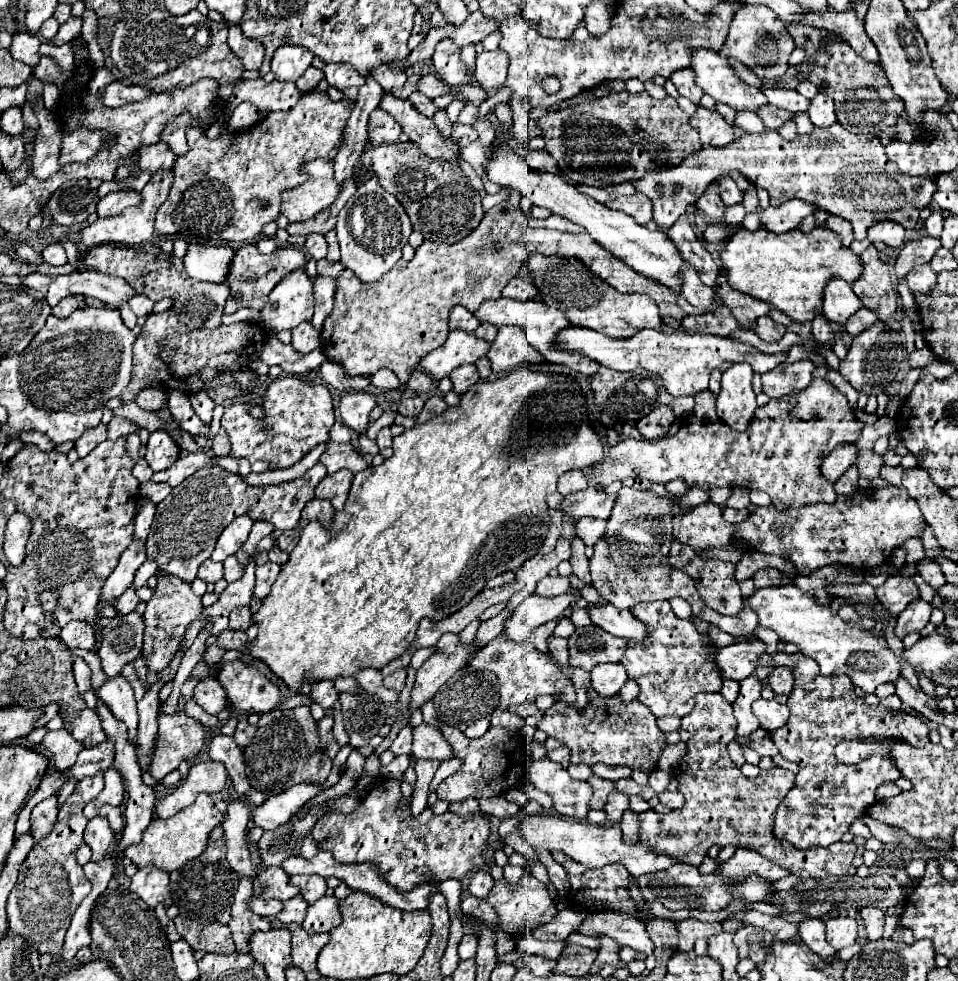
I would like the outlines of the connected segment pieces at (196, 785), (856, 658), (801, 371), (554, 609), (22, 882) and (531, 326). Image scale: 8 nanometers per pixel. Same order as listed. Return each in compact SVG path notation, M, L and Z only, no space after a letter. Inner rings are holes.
M198 762L192 764L188 778L172 792L168 794L162 802L156 806L156 818L170 818L182 808L190 806L200 792L220 792L224 790L228 780L226 766L220 762Z
M778 586L756 590L748 598L752 610L758 614L760 626L772 628L782 642L792 642L804 656L818 662L820 674L846 674L854 686L864 692L874 692L884 682L896 682L900 678L900 662L888 644L880 644L872 630L864 630L844 622L838 614L832 614L830 604L818 604L814 592L802 592L798 586Z
M808 360L794 362L794 364L780 364L776 370L770 370L768 374L762 374L762 388L764 394L770 398L782 398L792 392L804 390L812 382L812 370L814 364Z
M570 588L566 594L560 594L556 598L540 598L538 594L530 594L526 600L520 603L504 620L502 636L512 642L526 642L530 640L532 632L554 620L560 612L564 612L572 602L580 600L580 590Z
M104 772L82 778L76 790L66 798L58 810L58 820L52 832L34 844L28 858L20 866L18 882L8 898L8 922L16 934L28 938L30 944L38 946L38 952L48 952L54 960L60 960L60 950L64 946L64 934L70 926L72 914L78 904L90 894L90 882L84 876L82 866L76 862L76 850L84 842L82 834L88 818L82 814L84 806L98 796L104 788Z
M498 298L498 300L488 300L484 302L476 312L474 316L480 320L480 322L490 322L494 326L522 326L524 332L526 332L526 338L530 342L530 346L534 350L538 350L546 362L552 362L552 364L564 364L564 366L570 366L574 368L574 354L572 352L566 352L566 350L560 350L556 346L556 340L558 340L558 334L560 330L564 328L570 328L570 320L554 306L546 306L544 302L540 300L526 300L526 302L520 302L520 300L508 300L508 298Z

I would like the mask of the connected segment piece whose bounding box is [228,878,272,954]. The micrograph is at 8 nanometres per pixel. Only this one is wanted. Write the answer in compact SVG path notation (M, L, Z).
M242 878L240 886L236 890L234 896L234 904L232 904L232 918L228 922L228 928L232 930L232 938L236 944L236 952L248 954L250 952L250 936L256 930L270 930L272 924L270 920L256 916L248 910L248 898L252 898L252 880L250 878Z

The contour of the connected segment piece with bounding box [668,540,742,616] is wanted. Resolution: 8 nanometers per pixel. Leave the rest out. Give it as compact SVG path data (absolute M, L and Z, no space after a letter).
M676 540L672 542L672 550L670 550L670 556L668 556L668 562L670 562L670 566L674 566L678 570L684 570L686 574L690 574L690 578L694 580L700 596L704 598L704 602L712 610L716 610L720 614L726 614L726 616L732 616L732 614L740 612L742 594L740 594L738 582L732 578L734 564L724 562L724 560L716 560L716 558L702 558L690 546L684 546L682 542L676 542Z

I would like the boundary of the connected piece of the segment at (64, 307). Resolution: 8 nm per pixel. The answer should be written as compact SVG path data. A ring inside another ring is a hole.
M66 296L64 300L60 300L60 302L52 308L52 314L54 314L56 318L68 318L76 308L78 308L76 298L74 298L74 296Z

